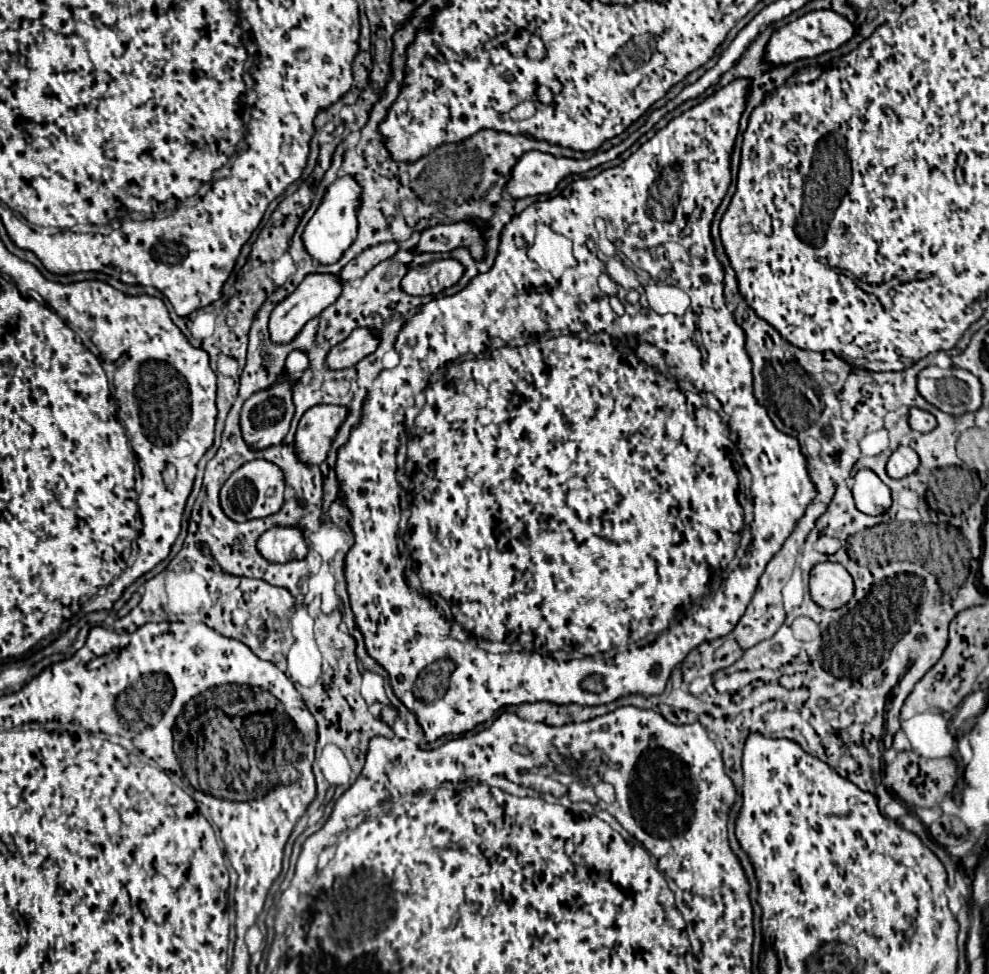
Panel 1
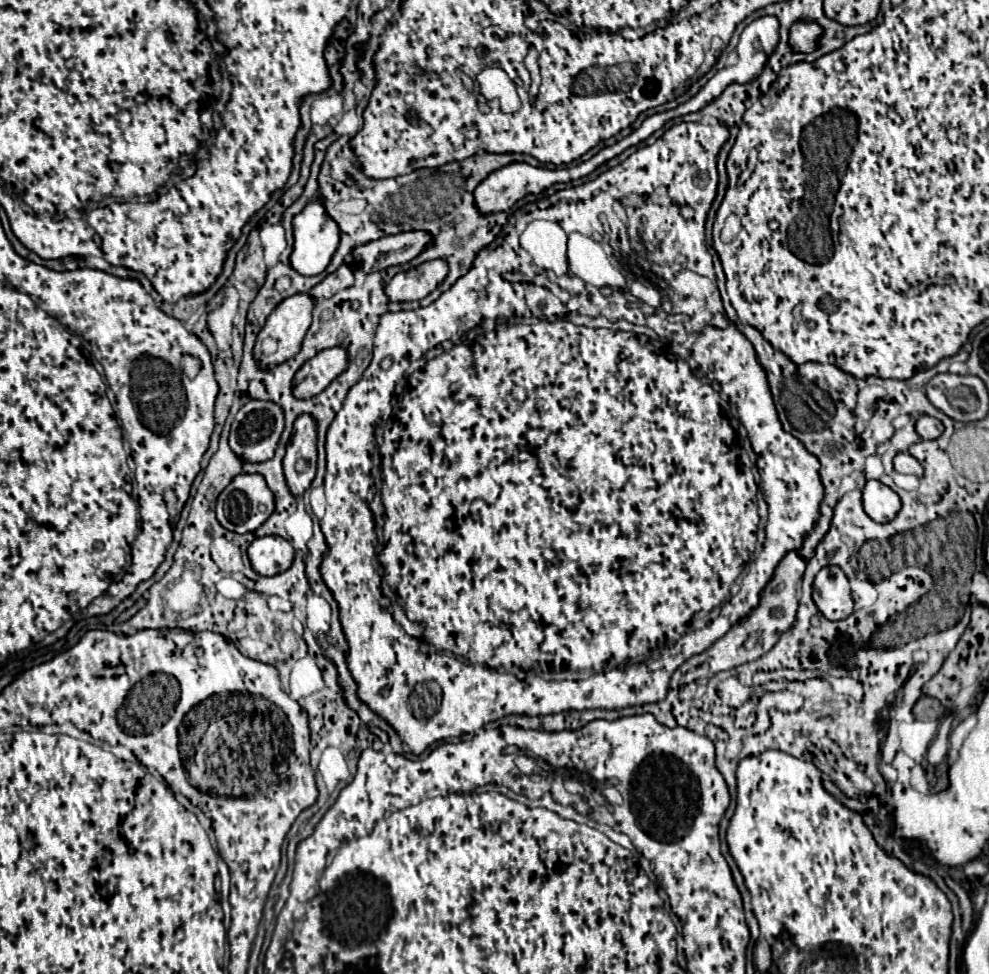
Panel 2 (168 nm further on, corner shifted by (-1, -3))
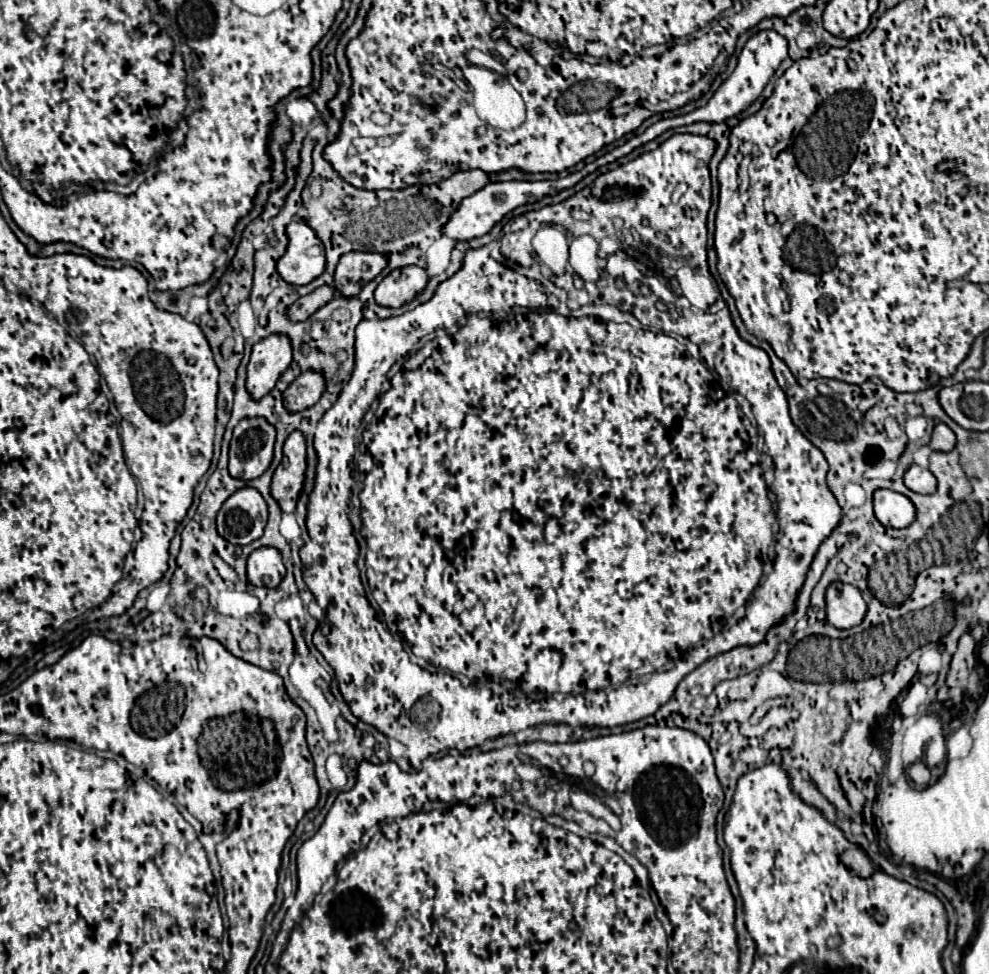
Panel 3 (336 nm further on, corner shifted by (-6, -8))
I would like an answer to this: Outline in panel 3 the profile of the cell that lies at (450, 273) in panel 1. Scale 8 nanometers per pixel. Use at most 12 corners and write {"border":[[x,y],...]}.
{"border":[[399,268],[379,282],[375,300],[399,308],[421,294],[429,274]]}

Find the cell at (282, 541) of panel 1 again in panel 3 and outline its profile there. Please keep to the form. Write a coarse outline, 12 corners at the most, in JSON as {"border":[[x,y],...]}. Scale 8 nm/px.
{"border":[[273,546],[251,552],[247,576],[255,586],[275,588],[285,576]]}

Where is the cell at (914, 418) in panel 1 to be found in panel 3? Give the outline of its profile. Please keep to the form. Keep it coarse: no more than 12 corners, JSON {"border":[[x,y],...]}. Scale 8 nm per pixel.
{"border":[[935,424],[929,448],[955,448],[955,434],[947,424]]}

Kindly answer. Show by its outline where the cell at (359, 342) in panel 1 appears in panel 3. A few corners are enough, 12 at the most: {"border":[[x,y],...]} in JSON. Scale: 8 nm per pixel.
{"border":[[307,370],[283,392],[287,410],[317,404],[323,374]]}

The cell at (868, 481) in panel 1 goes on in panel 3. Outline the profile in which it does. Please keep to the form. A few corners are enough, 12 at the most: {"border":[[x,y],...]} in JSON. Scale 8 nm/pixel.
{"border":[[875,490],[875,518],[887,528],[915,520],[913,502],[893,490]]}

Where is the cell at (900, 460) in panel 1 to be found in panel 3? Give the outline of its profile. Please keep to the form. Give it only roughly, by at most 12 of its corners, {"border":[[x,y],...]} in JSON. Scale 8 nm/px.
{"border":[[911,464],[903,478],[905,486],[919,494],[937,488],[927,468]]}

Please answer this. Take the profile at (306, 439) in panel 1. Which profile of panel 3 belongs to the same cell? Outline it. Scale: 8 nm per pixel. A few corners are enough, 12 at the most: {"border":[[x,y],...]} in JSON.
{"border":[[303,432],[289,434],[271,494],[293,512],[305,484],[307,446]]}

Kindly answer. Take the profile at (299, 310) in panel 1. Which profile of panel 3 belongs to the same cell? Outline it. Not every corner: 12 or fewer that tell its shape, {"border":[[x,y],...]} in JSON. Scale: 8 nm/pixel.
{"border":[[285,334],[253,346],[247,390],[253,398],[271,392],[291,366],[293,348]]}

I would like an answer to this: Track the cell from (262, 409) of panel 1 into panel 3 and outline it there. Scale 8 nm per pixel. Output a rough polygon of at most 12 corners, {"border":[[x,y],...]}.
{"border":[[243,418],[231,438],[229,472],[261,476],[275,446],[275,426]]}

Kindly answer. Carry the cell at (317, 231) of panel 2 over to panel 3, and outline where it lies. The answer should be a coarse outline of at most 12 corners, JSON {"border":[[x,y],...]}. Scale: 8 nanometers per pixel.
{"border":[[305,220],[287,226],[277,272],[309,284],[325,272],[325,248]]}

